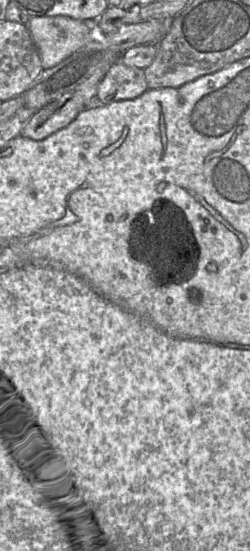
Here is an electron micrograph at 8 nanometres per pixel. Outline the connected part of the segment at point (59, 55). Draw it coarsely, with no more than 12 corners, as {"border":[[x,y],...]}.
{"border":[[36,16],[27,27],[51,68],[96,36],[96,20]]}

